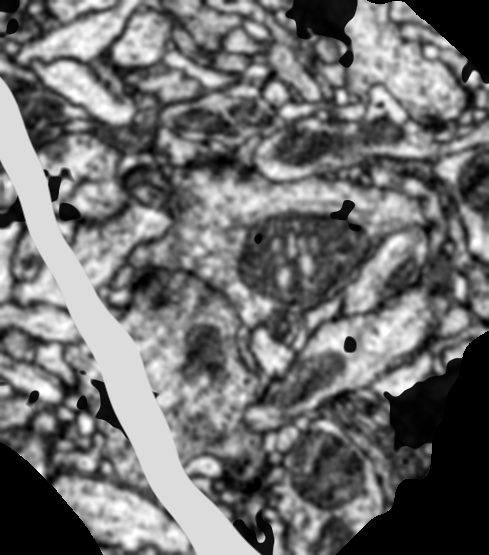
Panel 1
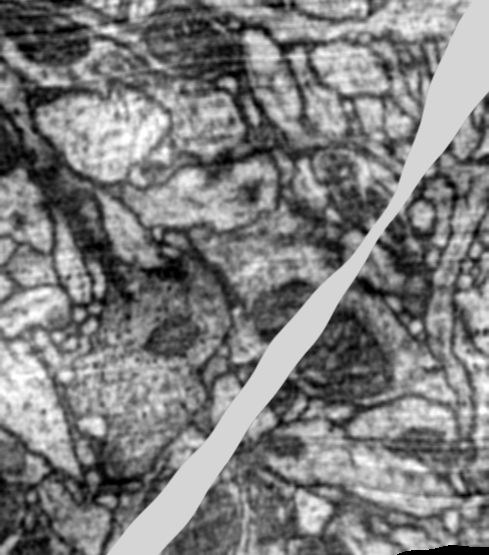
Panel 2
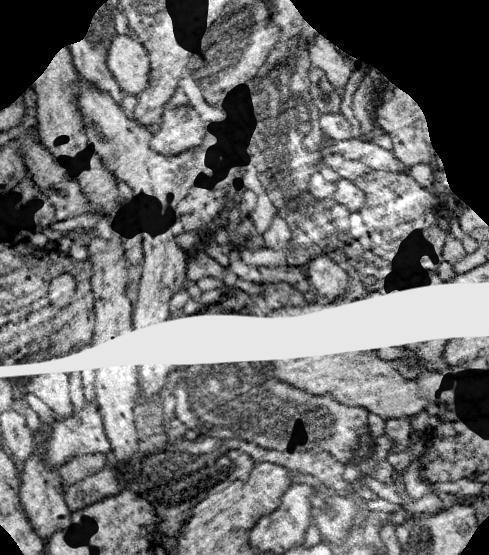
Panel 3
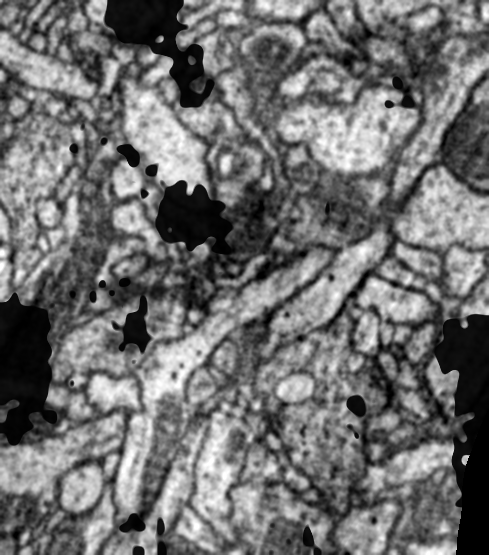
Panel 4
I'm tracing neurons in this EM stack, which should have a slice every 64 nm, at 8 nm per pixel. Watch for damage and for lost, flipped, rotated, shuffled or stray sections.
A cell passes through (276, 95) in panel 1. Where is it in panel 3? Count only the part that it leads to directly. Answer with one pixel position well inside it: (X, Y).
(346, 193)

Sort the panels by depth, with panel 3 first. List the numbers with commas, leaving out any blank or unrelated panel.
3, 4, 2, 1

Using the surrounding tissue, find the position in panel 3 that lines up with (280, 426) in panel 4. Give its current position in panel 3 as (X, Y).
(42, 257)

